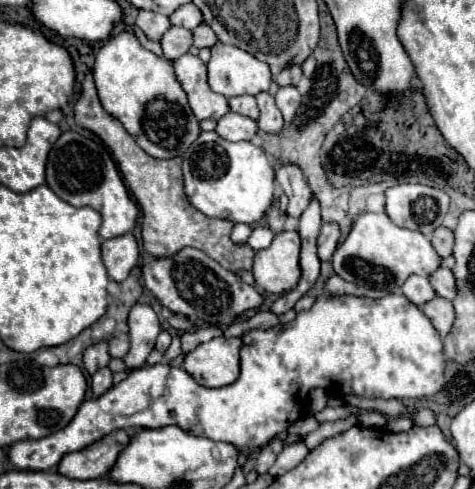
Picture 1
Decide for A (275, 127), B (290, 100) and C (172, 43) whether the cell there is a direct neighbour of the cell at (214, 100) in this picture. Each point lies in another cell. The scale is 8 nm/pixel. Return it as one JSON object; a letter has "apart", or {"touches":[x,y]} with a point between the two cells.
{"A":"apart","B":"apart","C":{"touches":[179,57]}}

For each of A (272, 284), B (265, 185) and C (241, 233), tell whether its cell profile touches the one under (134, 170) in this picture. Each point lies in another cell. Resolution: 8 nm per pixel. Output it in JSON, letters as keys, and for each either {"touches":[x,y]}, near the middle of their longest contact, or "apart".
{"A":{"touches":[253,260]},"B":{"touches":[192,204]},"C":{"touches":[232,239]}}

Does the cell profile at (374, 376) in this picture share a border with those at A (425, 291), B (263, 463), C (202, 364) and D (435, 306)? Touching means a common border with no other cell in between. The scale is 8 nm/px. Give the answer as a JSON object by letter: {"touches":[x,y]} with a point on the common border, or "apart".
{"A":{"touches":[410,301]},"B":{"touches":[265,445]},"C":{"touches":[223,385]},"D":{"touches":[431,323]}}

